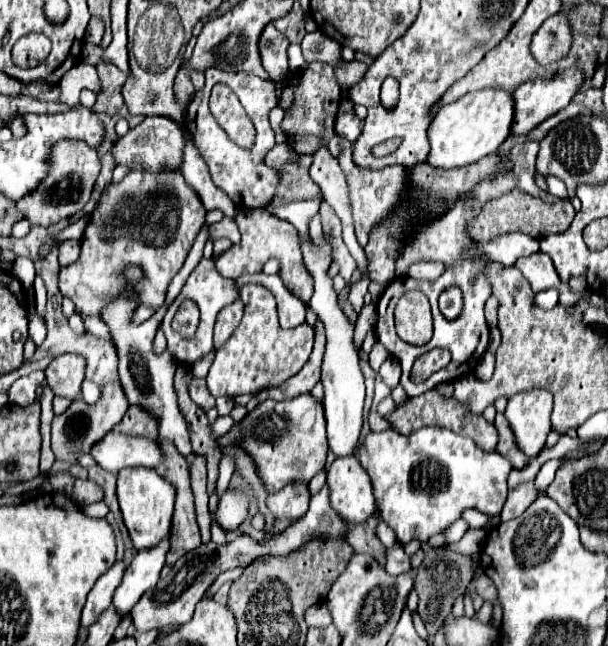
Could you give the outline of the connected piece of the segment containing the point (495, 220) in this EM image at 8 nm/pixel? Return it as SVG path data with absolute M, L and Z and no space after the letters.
M510 190L498 198L488 200L482 206L480 214L468 222L468 234L472 240L482 240L482 242L492 240L494 236L500 236L500 234L508 234L508 232L524 232L540 240L540 238L546 238L548 234L560 234L568 230L574 220L574 214L576 210L570 202L548 202L538 196L526 194L522 190Z

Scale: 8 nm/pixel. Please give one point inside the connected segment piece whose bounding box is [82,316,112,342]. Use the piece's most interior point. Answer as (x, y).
(95, 326)

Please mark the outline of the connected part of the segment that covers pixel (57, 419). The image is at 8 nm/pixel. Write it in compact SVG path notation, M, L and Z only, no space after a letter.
M108 382L102 388L100 396L102 398L94 406L88 406L82 400L74 400L72 406L64 414L54 416L54 420L52 420L52 450L58 460L76 464L80 454L86 454L90 450L90 446L94 446L100 438L104 438L104 434L108 430L112 430L124 418L130 404L126 400L126 394L124 394L120 382Z

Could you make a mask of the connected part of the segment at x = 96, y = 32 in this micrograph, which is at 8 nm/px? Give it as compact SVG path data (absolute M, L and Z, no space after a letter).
M92 18L90 24L88 24L88 30L86 30L86 40L92 42L92 44L98 44L104 36L104 22L100 18Z

